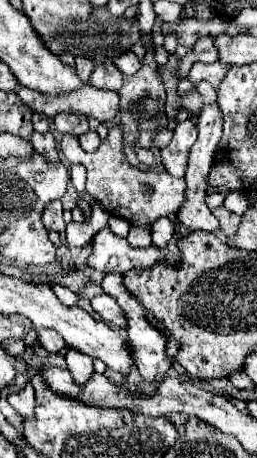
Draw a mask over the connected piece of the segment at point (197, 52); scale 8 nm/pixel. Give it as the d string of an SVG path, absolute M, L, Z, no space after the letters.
M200 37L194 43L192 51L182 59L182 63L178 67L178 75L184 77L186 75L186 69L190 69L190 65L194 61L202 61L202 63L214 63L214 61L218 61L218 49L216 49L212 37Z

